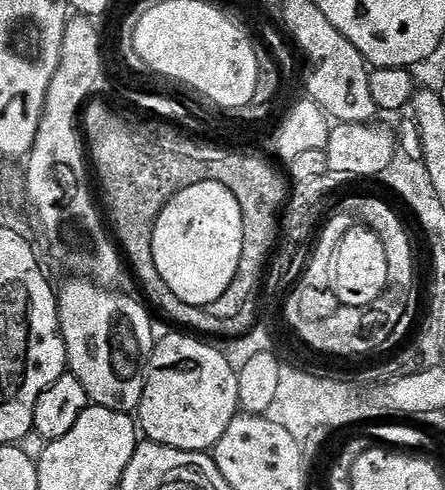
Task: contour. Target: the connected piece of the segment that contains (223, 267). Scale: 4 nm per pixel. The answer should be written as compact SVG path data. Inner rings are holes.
M201 181L180 191L164 207L164 211L160 211L154 224L152 255L156 259L156 271L160 271L164 283L172 287L172 295L189 305L217 306L220 295L224 295L236 279L243 251L244 219L240 215L240 203L228 187L215 181Z

